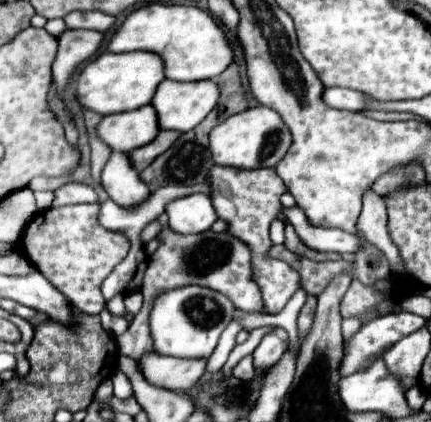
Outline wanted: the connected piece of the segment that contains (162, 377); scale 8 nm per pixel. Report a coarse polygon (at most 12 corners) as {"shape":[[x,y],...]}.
{"shape":[[157,353],[141,359],[151,385],[189,389],[207,359],[175,359]]}

